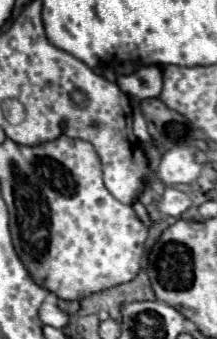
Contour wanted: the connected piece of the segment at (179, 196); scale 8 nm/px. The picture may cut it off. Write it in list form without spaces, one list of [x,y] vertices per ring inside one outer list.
[[[165,188],[165,194],[159,202],[159,210],[167,216],[175,216],[175,218],[181,218],[183,212],[187,212],[191,208],[191,196],[177,190],[177,188]]]

